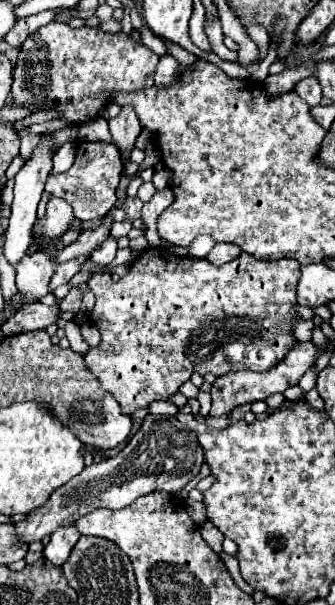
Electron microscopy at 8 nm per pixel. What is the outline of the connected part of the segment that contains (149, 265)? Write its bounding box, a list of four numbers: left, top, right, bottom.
[86,247,300,415]

